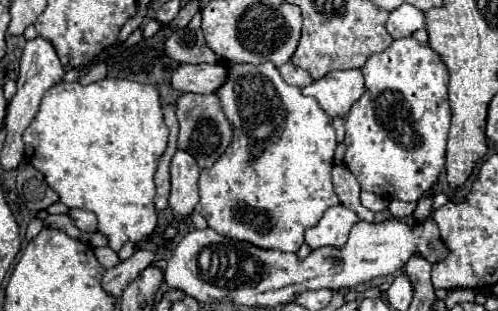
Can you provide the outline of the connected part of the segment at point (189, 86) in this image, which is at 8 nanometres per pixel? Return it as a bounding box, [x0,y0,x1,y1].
[171,64,227,94]

